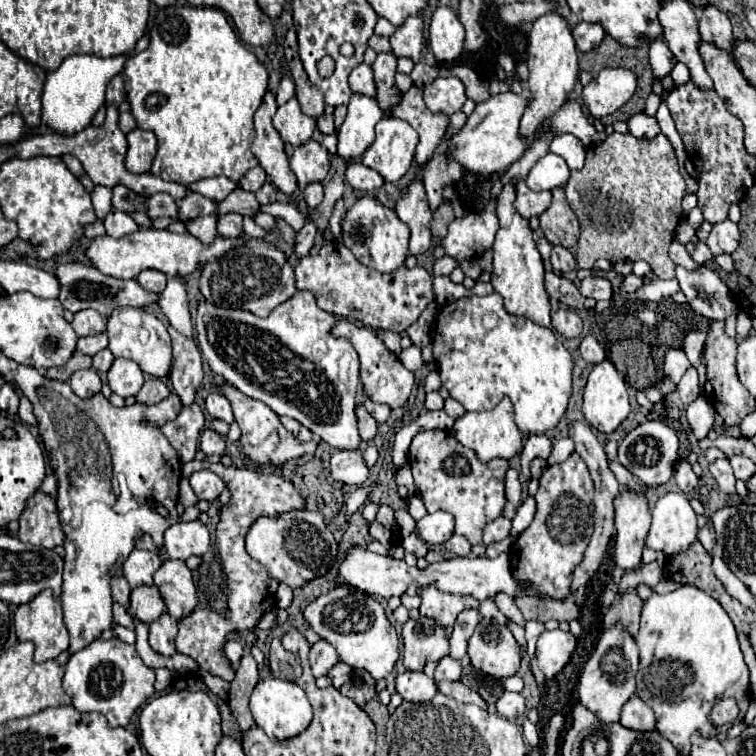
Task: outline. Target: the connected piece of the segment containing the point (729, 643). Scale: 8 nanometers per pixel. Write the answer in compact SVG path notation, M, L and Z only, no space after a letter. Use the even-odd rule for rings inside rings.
M681 586L669 594L653 594L641 610L641 630L637 634L639 646L639 672L637 672L637 696L655 710L657 716L657 732L671 740L681 754L689 752L689 738L693 732L699 732L703 738L713 738L719 730L711 726L707 720L707 712L711 712L715 700L731 696L739 704L739 718L743 720L749 702L749 668L743 660L739 638L731 620L695 620L695 616L723 616L721 604L709 596L707 592L695 586Z

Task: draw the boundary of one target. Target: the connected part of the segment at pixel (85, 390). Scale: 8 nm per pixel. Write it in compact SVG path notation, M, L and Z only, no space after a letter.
M93 368L77 370L69 378L69 386L79 398L91 398L93 394L101 392L101 378Z

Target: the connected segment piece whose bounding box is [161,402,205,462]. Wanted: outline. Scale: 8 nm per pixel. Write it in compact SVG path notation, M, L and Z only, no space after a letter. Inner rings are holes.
M199 404L183 406L179 416L161 426L161 432L171 440L171 446L179 452L181 462L189 462L195 458L197 442L205 426L205 414Z

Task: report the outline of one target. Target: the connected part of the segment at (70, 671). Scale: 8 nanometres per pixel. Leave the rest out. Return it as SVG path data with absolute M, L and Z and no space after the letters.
M93 640L83 650L75 652L69 662L65 664L65 676L63 676L63 690L73 698L73 706L79 712L103 712L111 726L127 726L131 716L147 702L151 694L155 694L155 688L151 692L151 684L155 682L155 672L143 664L139 658L135 646L129 646L121 640Z

